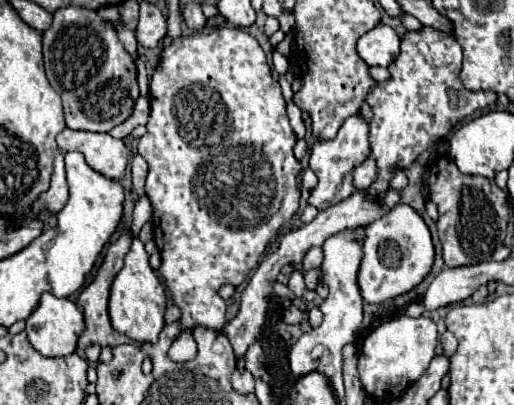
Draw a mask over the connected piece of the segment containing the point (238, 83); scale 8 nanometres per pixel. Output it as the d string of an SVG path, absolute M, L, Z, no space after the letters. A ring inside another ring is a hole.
M223 27L223 29L217 29L213 33L197 33L197 35L189 35L189 37L179 37L161 53L161 63L159 63L159 67L151 79L151 117L147 123L147 133L139 139L139 153L149 163L145 193L153 205L153 233L155 233L155 243L157 243L159 253L161 253L159 275L163 277L163 281L171 293L173 303L181 309L181 321L179 321L181 331L175 337L175 341L167 353L167 357L171 361L185 363L197 355L197 343L193 339L195 327L207 327L207 329L215 329L215 331L221 331L225 327L227 305L219 297L217 291L227 283L243 283L247 279L249 271L253 271L257 267L259 257L263 255L269 239L279 231L279 227L283 223L291 221L291 217L297 213L299 199L301 199L301 191L297 185L297 177L301 173L301 161L295 159L295 155L293 155L295 141L297 139L295 139L295 133L293 133L289 119L287 119L285 99L283 99L281 87L271 77L271 69L267 65L263 49L259 47L257 39L253 35L249 35L247 29ZM225 111L227 111L231 125L225 125Z

